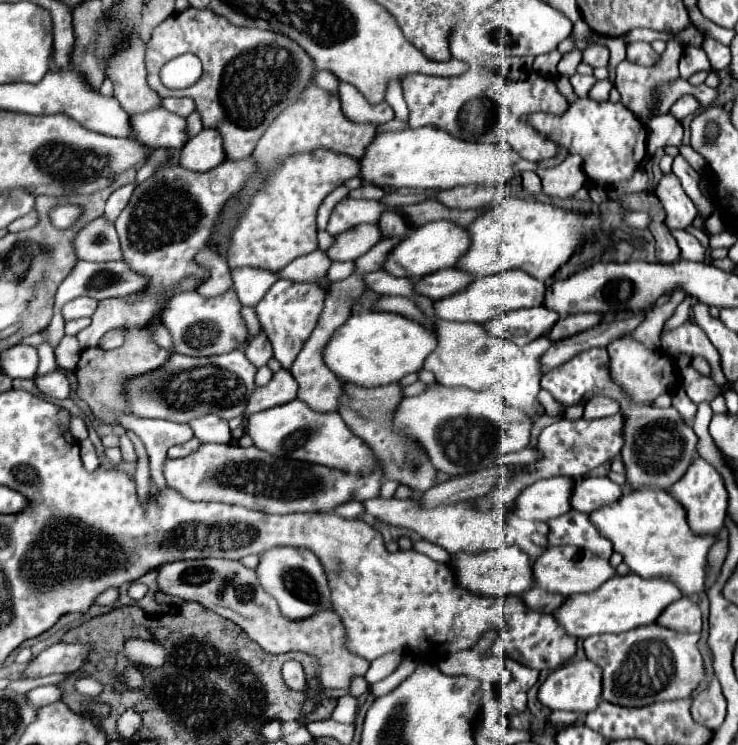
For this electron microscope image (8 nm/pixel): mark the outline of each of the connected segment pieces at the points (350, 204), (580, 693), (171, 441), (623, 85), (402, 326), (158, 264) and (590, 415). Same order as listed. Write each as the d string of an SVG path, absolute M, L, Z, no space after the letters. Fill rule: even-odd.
M344 198L332 212L330 222L328 222L328 234L336 236L342 234L358 224L364 222L378 222L380 214L384 210L392 210L398 212L396 208L386 208L376 200L352 200L352 198Z
M584 658L584 660L568 662L564 666L556 668L552 674L548 674L548 678L540 686L538 698L550 710L570 710L570 712L588 714L588 712L596 710L596 706L600 702L600 694L602 694L602 674L600 674L600 668L592 660Z
M122 414L118 418L120 426L126 430L132 430L136 436L142 438L148 458L150 458L150 474L154 480L156 490L164 490L164 474L162 466L166 462L166 452L170 446L182 444L194 436L192 428L188 424L176 424L168 420L148 420L148 418L136 418L132 414Z
M668 42L666 52L662 54L656 66L644 68L638 64L622 62L616 68L616 88L622 94L622 104L628 106L644 124L648 124L650 108L654 104L652 88L662 82L676 80L678 60L682 56L682 46L678 42Z
M372 310L352 314L346 324L334 332L324 350L324 362L344 382L354 382L358 386L384 386L398 382L406 374L418 372L436 346L436 334L424 330L420 322L400 318L400 314L380 314Z
M248 156L236 162L224 160L208 172L190 172L172 164L158 168L148 180L140 182L128 206L116 218L116 232L122 246L122 262L128 262L128 268L136 270L136 274L144 274L144 278L148 278L148 286L140 290L142 296L138 300L100 300L98 310L92 314L92 324L78 334L80 346L98 346L98 340L112 328L146 326L152 318L156 318L160 306L176 292L184 278L196 278L200 284L206 282L210 270L196 264L194 256L208 244L212 230L216 230L216 218L220 218L220 210L228 198L240 192L254 174L256 158ZM104 308L114 308L114 316Z
M596 396L594 400L590 400L584 406L584 420L606 418L606 416L612 416L612 414L618 414L618 404L610 398L604 398L604 396Z

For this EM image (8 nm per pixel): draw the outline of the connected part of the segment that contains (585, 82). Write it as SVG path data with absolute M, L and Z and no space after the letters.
M576 74L576 76L570 78L570 84L572 84L576 96L588 96L590 88L594 86L594 82L596 82L594 76L580 76L580 74Z

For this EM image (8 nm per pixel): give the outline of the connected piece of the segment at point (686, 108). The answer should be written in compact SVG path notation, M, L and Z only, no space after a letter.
M684 96L684 98L680 98L680 100L670 108L670 113L678 120L682 120L682 118L694 114L696 110L698 110L698 102L696 102L694 98Z

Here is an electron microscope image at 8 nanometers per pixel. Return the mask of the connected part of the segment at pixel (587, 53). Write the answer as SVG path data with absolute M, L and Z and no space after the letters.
M596 44L596 46L590 46L590 48L584 50L584 60L582 62L590 64L590 66L608 66L608 58L610 58L608 48Z

